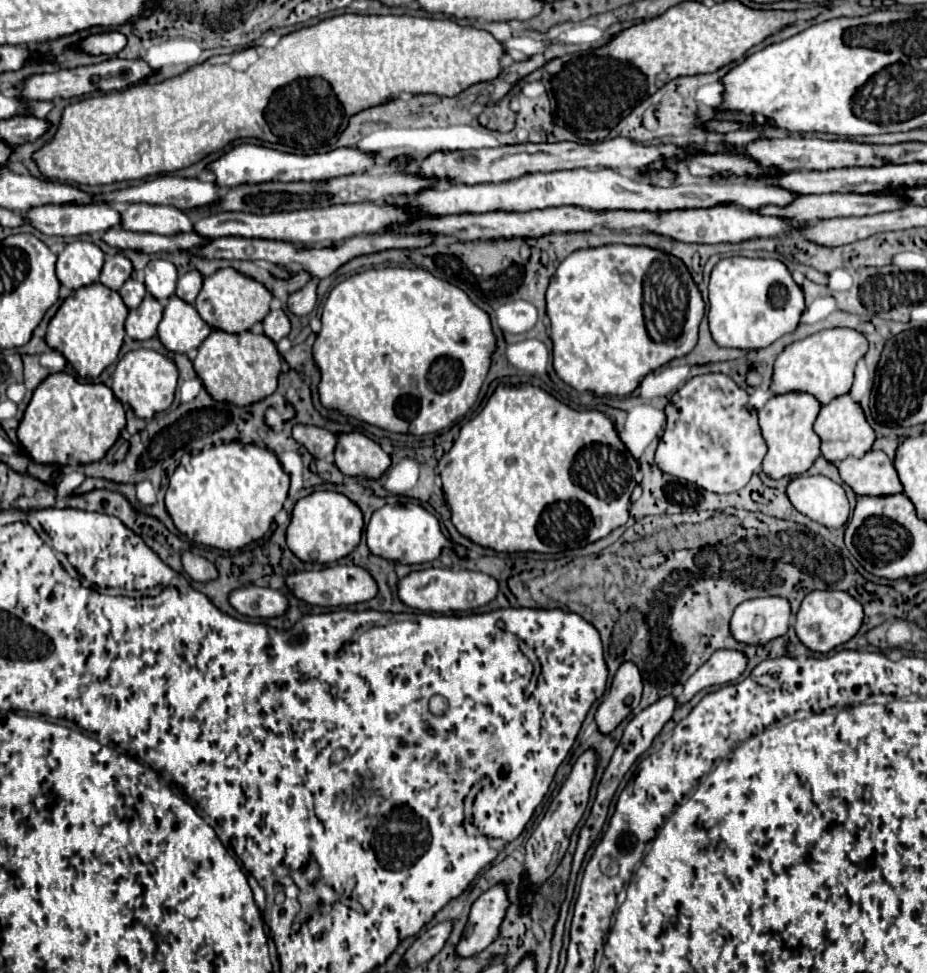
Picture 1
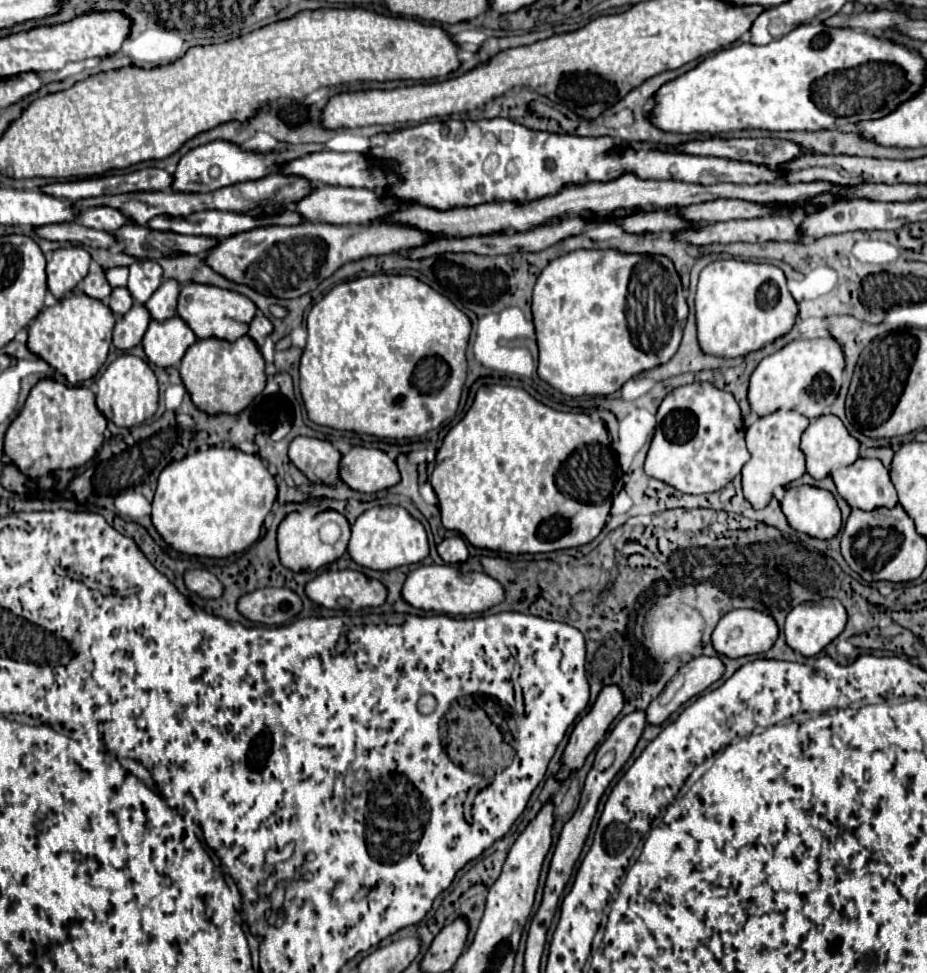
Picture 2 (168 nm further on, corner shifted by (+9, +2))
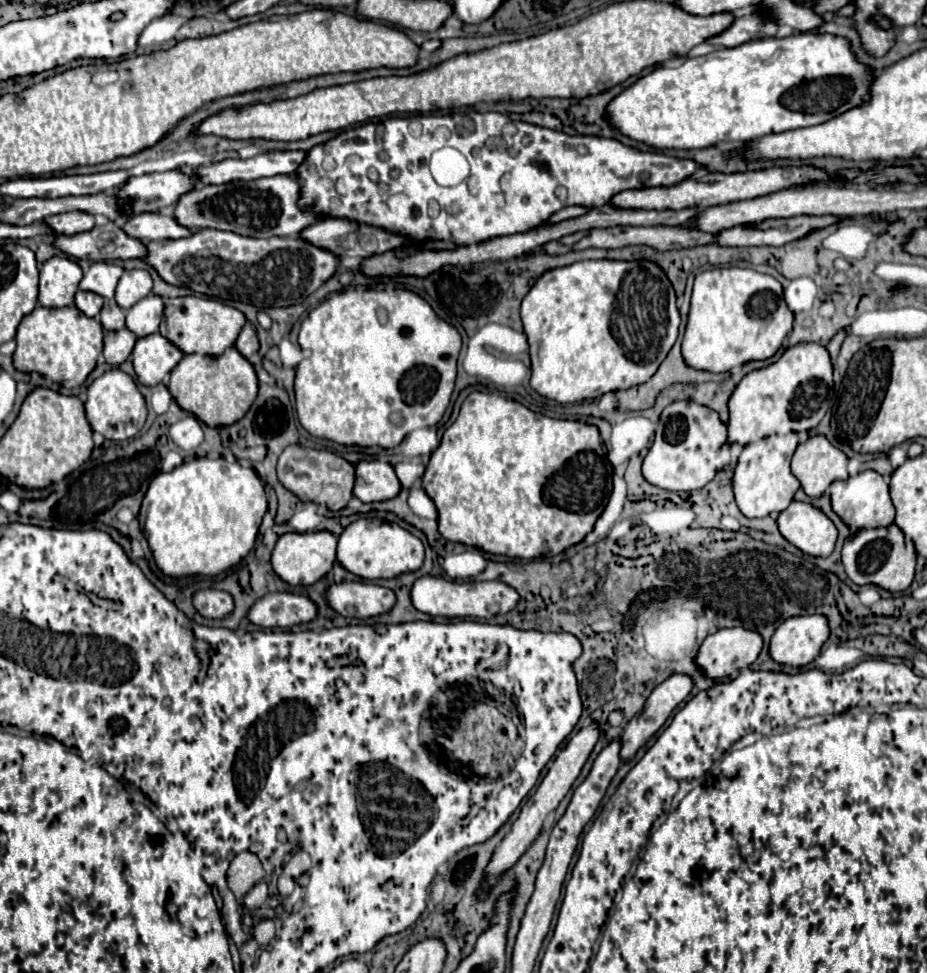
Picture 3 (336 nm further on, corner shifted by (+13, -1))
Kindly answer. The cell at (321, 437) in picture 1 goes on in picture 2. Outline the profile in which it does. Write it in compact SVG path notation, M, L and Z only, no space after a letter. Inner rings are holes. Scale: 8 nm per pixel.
M298 436L290 442L288 456L312 484L334 484L340 480L342 454L330 442Z

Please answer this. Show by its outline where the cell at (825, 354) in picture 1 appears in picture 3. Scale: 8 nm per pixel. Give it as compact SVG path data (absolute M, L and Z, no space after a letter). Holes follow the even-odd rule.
M798 343L788 347L776 363L750 371L734 389L728 401L728 441L746 445L774 433L800 433L816 427L828 409L832 387L832 361L824 345Z

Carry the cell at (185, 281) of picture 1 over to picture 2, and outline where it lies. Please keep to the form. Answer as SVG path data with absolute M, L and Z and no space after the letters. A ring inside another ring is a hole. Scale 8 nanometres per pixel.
M164 280L160 288L150 296L150 300L144 304L150 318L156 322L164 322L176 314L176 300L178 300L180 284L176 280Z

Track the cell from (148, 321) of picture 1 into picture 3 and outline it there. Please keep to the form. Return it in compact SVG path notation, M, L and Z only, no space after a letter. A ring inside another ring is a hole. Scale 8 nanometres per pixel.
M128 329L106 331L104 333L106 363L120 365L122 361L126 361L134 349L134 343L136 343L136 335L132 335L132 331L128 331Z

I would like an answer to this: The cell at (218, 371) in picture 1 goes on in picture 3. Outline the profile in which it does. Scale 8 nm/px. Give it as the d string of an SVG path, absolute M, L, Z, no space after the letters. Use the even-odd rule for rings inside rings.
M228 347L222 355L184 355L172 369L168 389L184 411L194 413L208 427L218 427L232 425L244 417L258 395L258 377L254 365L236 347Z

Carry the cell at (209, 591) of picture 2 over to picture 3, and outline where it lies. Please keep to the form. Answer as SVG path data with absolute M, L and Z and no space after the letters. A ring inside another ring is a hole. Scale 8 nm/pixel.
M210 587L196 591L192 601L194 601L196 611L208 619L222 619L228 613L232 613L232 609L234 609L232 595L228 595L226 591L220 591L220 589L210 589Z

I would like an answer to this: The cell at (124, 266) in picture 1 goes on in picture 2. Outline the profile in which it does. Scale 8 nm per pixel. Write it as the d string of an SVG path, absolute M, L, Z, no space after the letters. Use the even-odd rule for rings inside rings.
M96 270L92 274L88 274L84 280L82 280L82 292L90 298L96 298L96 300L106 300L112 292L112 288L108 288L108 282L104 280L104 272L102 270Z

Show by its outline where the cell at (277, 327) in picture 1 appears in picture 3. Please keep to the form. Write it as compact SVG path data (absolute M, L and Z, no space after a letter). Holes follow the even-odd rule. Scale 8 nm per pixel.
M252 323L244 325L244 329L240 331L240 335L236 339L236 347L244 357L250 357L252 353L258 351L260 343L258 343L258 335L256 335L256 329L254 329Z

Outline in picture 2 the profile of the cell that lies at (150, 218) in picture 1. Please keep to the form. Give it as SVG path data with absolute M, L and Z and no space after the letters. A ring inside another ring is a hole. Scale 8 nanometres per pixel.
M86 208L76 212L76 220L80 220L88 228L104 232L114 232L116 228L128 224L126 216L122 216L114 208Z

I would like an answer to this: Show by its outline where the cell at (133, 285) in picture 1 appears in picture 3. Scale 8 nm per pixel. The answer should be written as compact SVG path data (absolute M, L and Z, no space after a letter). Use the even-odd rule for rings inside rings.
M116 301L104 303L104 307L100 311L100 323L106 331L124 329L124 309Z

